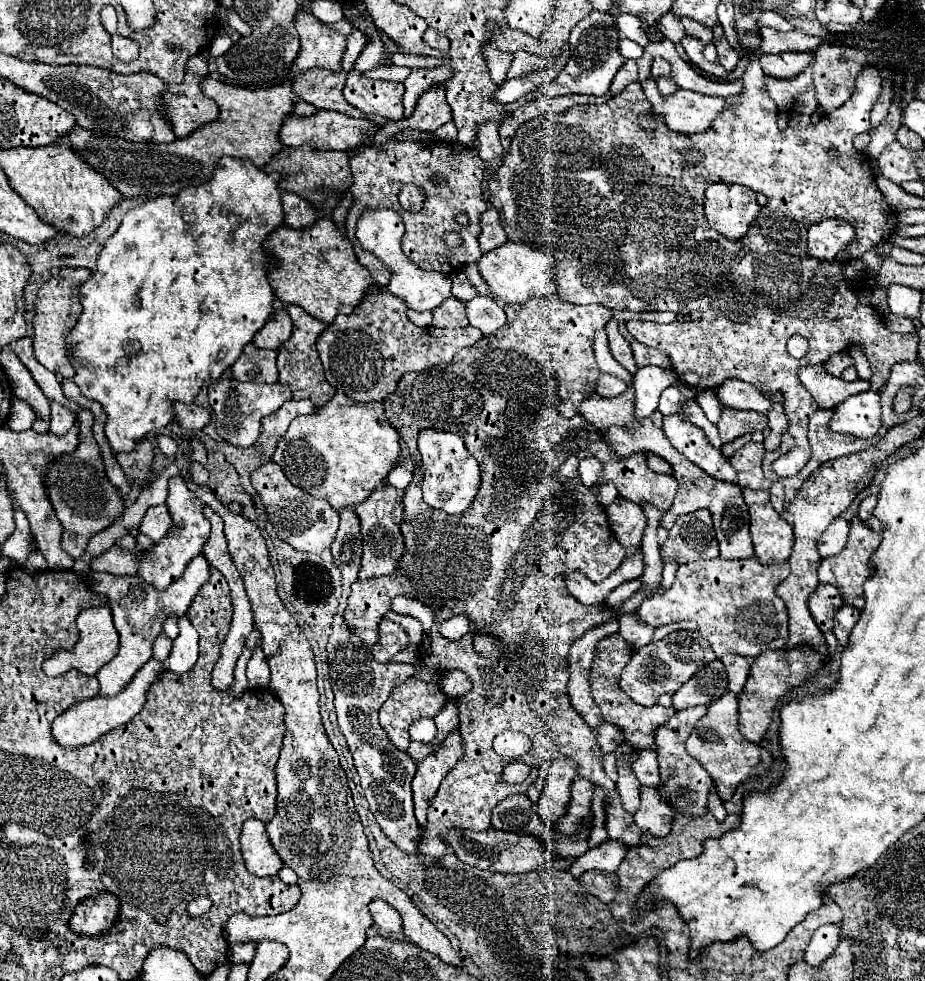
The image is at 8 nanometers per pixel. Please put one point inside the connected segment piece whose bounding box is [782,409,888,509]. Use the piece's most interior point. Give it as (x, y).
(825, 445)

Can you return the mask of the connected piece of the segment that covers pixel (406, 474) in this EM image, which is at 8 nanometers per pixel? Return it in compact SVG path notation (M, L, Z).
M396 465L390 473L388 473L388 483L392 485L392 487L398 487L398 489L406 489L408 485L410 485L410 481L412 481L412 471L410 469L406 469L404 465Z

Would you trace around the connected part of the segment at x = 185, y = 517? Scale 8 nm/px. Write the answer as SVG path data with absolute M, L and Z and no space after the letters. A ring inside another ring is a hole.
M182 477L170 479L170 491L168 491L166 505L172 513L174 529L168 531L168 535L160 539L154 549L144 553L140 561L140 577L144 577L156 589L166 589L172 581L176 581L184 573L186 565L202 551L202 545L206 543L210 535L210 523L204 517L204 503L186 487Z

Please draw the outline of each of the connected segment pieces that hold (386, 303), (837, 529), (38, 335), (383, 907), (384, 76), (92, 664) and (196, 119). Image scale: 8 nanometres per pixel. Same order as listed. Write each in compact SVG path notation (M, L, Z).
M378 285L376 291L366 293L364 301L360 301L350 315L338 315L320 333L316 347L322 357L326 381L350 399L368 403L384 401L384 397L396 389L396 383L404 373L450 363L460 349L474 345L478 339L480 333L472 325L464 329L420 329L408 319L404 303Z
M838 517L834 519L826 531L822 533L822 537L818 539L818 551L822 557L830 557L830 555L838 555L844 545L846 545L846 539L848 539L848 529L850 529L850 523L844 519L844 517Z
M70 267L70 269L60 269L60 273L52 279L48 279L34 301L34 319L32 319L32 341L34 341L34 357L52 373L72 379L74 377L74 367L70 363L70 357L66 353L64 345L64 335L68 335L68 329L76 325L76 319L80 315L80 299L78 299L78 289L80 285L90 277L90 271L84 267Z
M380 899L372 901L370 903L370 913L372 913L374 923L380 929L384 929L386 933L398 933L402 929L400 913L394 907L390 907L386 901L380 901Z
M388 65L388 67L376 67L376 69L370 69L370 71L364 71L362 75L373 80L403 82L406 79L406 75L408 75L408 73L410 73L410 69L396 67L396 65Z
M106 605L102 607L90 607L80 613L80 641L74 645L70 653L56 653L50 661L44 663L44 673L48 677L58 677L66 673L68 669L78 669L84 675L96 675L100 667L104 667L110 659L113 659L119 650L119 636L113 625L110 609Z
M196 55L186 65L186 77L180 85L166 85L164 101L166 101L166 115L174 125L176 137L188 137L198 127L212 123L218 119L218 105L216 101L208 99L200 89L200 81L206 79L208 73L208 59Z

